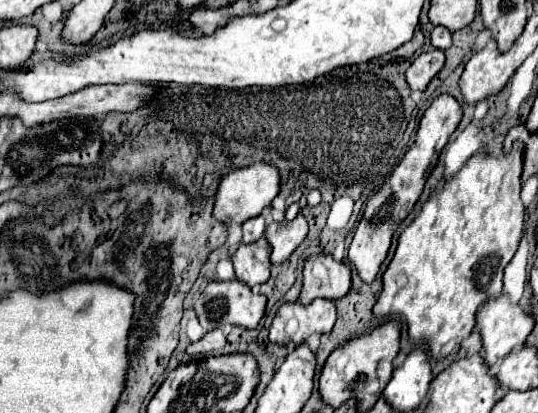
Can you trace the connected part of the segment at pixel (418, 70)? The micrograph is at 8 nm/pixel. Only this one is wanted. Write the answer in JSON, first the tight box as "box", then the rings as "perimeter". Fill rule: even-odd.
{"box":[407,50,445,90],"perimeter":[[[429,50],[413,60],[413,64],[407,70],[407,84],[411,90],[425,90],[427,84],[439,74],[439,70],[445,66],[445,54],[443,50]]]}

